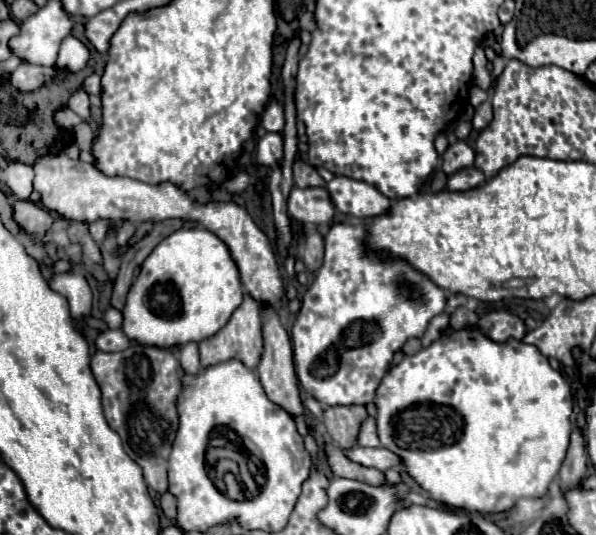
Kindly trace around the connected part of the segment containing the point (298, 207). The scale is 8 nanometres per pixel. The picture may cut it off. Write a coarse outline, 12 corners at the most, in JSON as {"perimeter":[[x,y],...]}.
{"perimeter":[[293,187],[289,215],[327,227],[335,205],[325,187]]}

